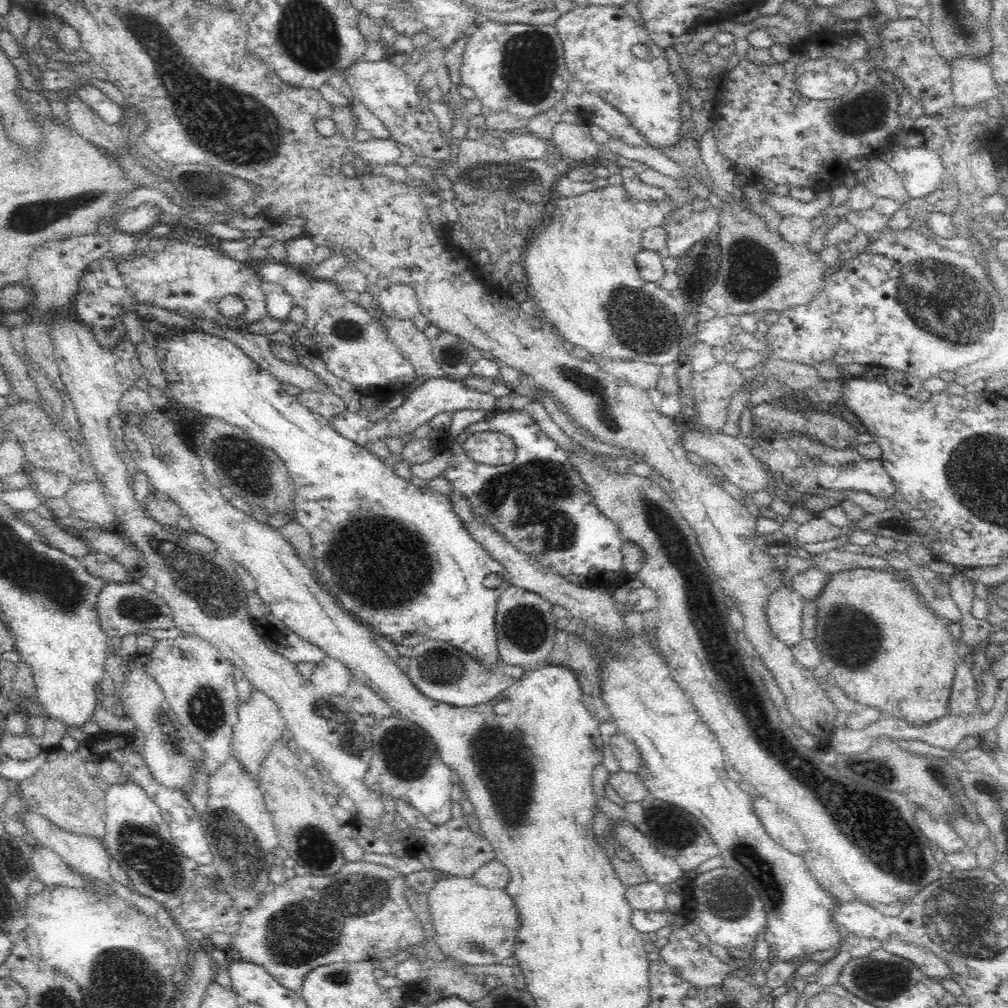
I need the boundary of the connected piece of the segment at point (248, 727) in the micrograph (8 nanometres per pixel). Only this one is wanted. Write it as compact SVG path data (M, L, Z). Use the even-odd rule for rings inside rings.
M252 686L252 696L246 703L240 703L238 708L238 722L233 728L233 739L231 742L231 756L243 766L248 776L259 778L260 765L271 752L274 742L283 738L287 731L285 718L281 715L278 705L263 692Z

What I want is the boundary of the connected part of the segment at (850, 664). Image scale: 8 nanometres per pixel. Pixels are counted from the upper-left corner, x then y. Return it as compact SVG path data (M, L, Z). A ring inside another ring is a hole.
M889 568L833 572L815 603L818 613L812 638L830 677L848 697L862 707L879 709L882 716L904 718L916 727L949 714L947 704L961 648L954 642L949 624L927 608L905 574Z

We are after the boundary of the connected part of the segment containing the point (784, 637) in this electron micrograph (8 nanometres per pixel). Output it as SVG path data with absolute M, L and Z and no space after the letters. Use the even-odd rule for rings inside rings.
M786 585L778 587L769 596L767 603L766 615L772 634L786 646L798 644L804 638L801 633L804 598Z

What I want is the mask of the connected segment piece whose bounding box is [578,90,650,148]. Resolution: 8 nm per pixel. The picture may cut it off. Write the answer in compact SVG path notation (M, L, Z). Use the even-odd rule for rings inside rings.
M580 90L581 104L578 114L584 123L598 125L612 138L621 139L631 146L648 148L644 135L634 128L626 116L610 106L601 96Z

